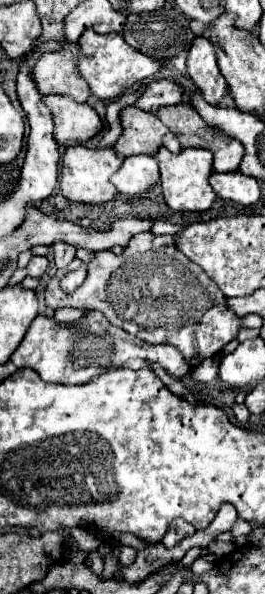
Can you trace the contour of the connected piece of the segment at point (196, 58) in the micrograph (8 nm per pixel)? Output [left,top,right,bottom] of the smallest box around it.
[186,37,228,105]

